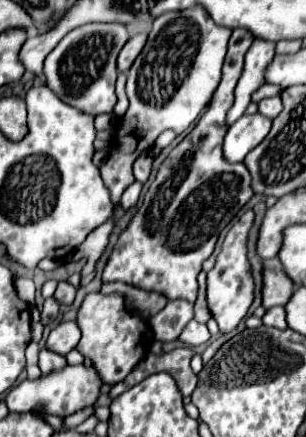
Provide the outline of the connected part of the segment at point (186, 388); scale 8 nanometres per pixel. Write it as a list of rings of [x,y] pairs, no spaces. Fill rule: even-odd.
[[[180,347],[180,349],[172,349],[168,353],[160,353],[160,355],[154,355],[154,353],[148,353],[136,367],[134,371],[124,379],[120,381],[118,385],[114,385],[108,393],[110,399],[118,397],[120,393],[124,393],[126,389],[134,387],[136,383],[140,383],[142,379],[146,379],[148,375],[152,373],[158,373],[158,371],[168,371],[174,381],[178,383],[180,391],[184,397],[190,397],[192,391],[196,389],[198,385],[198,379],[196,379],[196,373],[192,371],[190,367],[190,361],[196,353],[190,349],[190,347]]]

